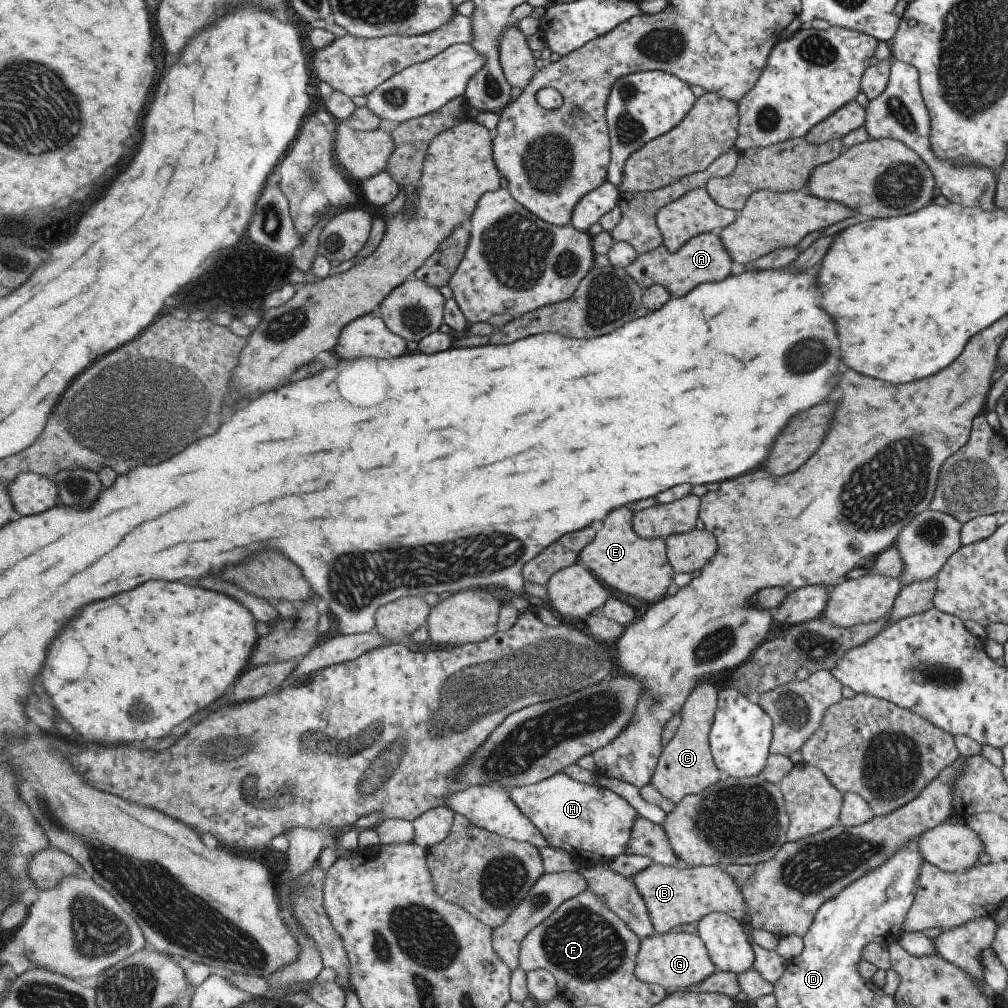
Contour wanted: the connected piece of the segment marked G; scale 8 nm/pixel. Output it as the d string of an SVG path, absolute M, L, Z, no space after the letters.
M673 930L643 938L640 942L639 955L635 960L635 976L640 981L646 984L659 984L670 992L688 990L715 972L705 946L698 936Z

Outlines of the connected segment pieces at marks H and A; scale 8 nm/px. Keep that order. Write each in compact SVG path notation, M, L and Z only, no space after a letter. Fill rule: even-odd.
M558 773L541 783L518 787L509 794L513 804L527 816L534 826L547 838L551 847L571 852L581 862L605 864L611 858L626 852L630 838L631 824L637 818L637 812L621 798L601 786L591 786L584 781L574 780L568 773Z
M709 232L691 238L675 253L669 253L660 245L650 252L639 254L624 270L641 288L663 285L670 293L670 297L681 297L699 284L717 282L729 276L731 258L725 252L725 248L721 248L717 233Z

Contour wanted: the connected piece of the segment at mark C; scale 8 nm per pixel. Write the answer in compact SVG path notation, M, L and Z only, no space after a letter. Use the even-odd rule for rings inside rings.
M708 682L697 684L697 687L693 688L678 713L677 726L671 730L673 738L665 744L660 763L653 772L650 784L674 805L681 802L685 796L705 791L722 777L720 771L715 768L708 746L708 733L715 714L717 691L717 688Z

